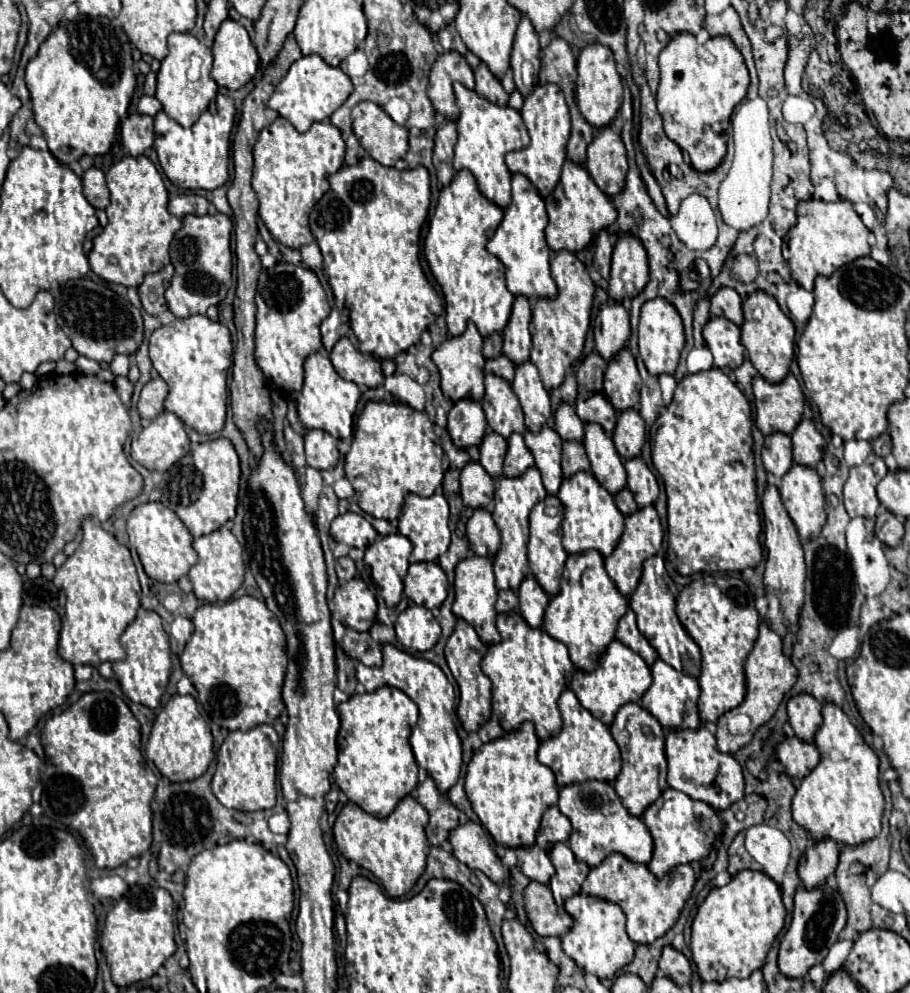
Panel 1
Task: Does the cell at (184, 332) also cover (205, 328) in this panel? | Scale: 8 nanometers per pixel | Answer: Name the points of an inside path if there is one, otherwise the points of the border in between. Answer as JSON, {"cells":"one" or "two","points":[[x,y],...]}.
{"cells":"one","points":[[186,324]]}

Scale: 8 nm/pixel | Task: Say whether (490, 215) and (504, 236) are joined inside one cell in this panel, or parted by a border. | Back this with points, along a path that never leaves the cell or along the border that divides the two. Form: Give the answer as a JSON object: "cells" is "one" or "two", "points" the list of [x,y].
{"cells":"two","points":[[504,210],[503,220],[500,222],[499,227],[497,227],[497,230],[495,231],[493,237],[491,237],[491,240],[487,243],[487,246]]}

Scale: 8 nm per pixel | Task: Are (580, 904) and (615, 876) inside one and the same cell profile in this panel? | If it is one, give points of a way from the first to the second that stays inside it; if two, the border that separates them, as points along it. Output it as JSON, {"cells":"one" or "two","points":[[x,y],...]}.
{"cells":"two","points":[[580,892],[589,897],[596,897],[597,899],[619,905],[626,915],[627,935],[636,944]]}

